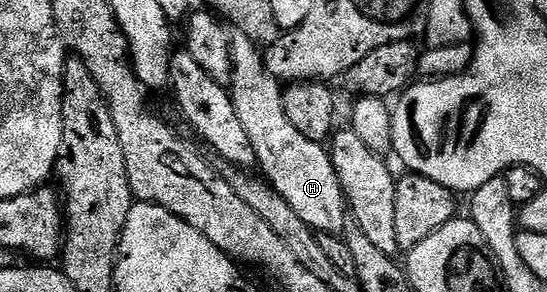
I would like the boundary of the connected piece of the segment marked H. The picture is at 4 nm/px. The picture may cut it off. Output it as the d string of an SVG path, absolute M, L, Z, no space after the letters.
M241 31L232 33L231 57L234 74L229 86L230 96L237 117L256 151L258 167L263 167L262 175L316 233L342 233L343 224L349 219L349 205L328 149L309 142L309 138L305 138L305 134L301 134L301 130L294 128L293 122L285 118L284 89L280 81L271 77L262 51L247 34Z

